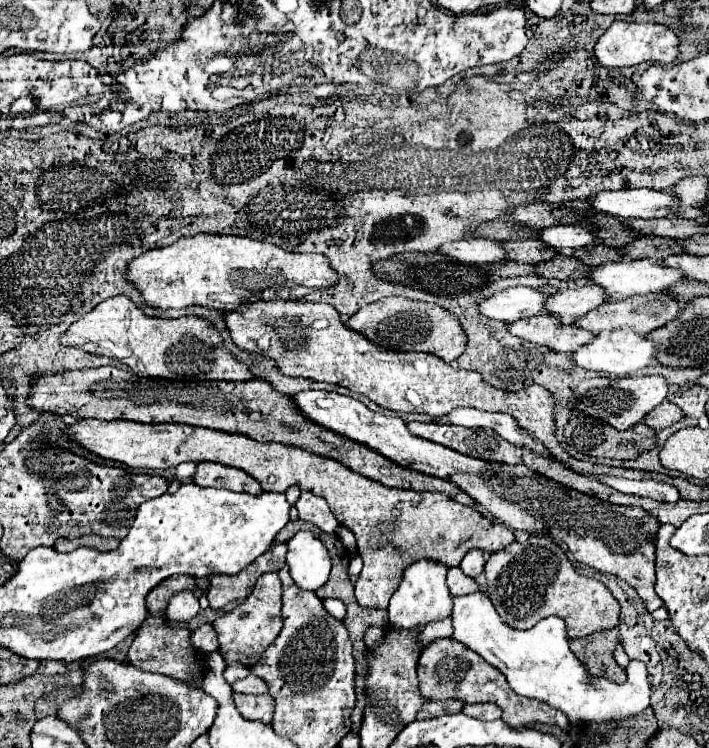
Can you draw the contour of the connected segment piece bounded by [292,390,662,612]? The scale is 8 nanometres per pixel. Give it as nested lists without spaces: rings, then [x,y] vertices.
[[[306,390],[294,394],[292,402],[296,404],[298,412],[310,422],[326,430],[332,430],[344,438],[350,438],[358,444],[364,444],[402,468],[410,468],[458,484],[470,498],[474,498],[480,506],[488,508],[492,516],[500,520],[504,526],[512,530],[524,530],[530,534],[546,532],[562,540],[580,564],[586,564],[602,574],[612,574],[628,582],[638,592],[648,612],[654,612],[662,606],[662,600],[656,596],[654,590],[654,534],[658,532],[660,524],[654,520],[654,516],[648,516],[646,510],[622,508],[580,494],[532,472],[528,466],[486,462],[450,450],[442,444],[416,438],[408,432],[402,418],[372,412],[360,400],[342,396],[338,392]]]

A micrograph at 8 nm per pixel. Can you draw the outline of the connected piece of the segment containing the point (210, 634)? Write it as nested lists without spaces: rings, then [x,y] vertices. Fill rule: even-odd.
[[[204,624],[200,626],[198,630],[192,632],[190,636],[190,644],[194,650],[202,652],[202,654],[210,654],[210,652],[216,652],[218,650],[218,644],[216,644],[216,632],[212,630],[210,624]]]

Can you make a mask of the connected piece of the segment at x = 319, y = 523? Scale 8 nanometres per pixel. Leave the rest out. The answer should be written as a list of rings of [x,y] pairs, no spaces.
[[[302,492],[300,500],[296,502],[296,508],[300,520],[314,523],[323,532],[332,534],[338,528],[338,520],[328,508],[328,504],[312,492]]]

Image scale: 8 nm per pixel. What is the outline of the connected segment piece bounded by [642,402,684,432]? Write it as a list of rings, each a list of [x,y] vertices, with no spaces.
[[[662,402],[658,408],[650,410],[646,416],[644,416],[644,424],[648,424],[652,430],[662,430],[674,422],[678,422],[682,418],[682,410],[678,406],[674,406],[672,402]]]

